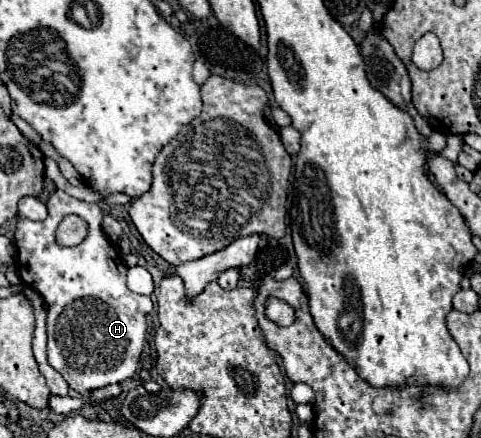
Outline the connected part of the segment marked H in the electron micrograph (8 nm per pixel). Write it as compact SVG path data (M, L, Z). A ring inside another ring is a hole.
M54 191L48 199L48 217L44 221L30 221L18 217L16 235L18 247L18 273L20 279L40 293L48 309L48 363L66 379L70 389L78 393L88 393L104 385L122 383L130 379L140 361L140 353L146 341L146 315L152 309L150 297L132 293L126 287L126 263L122 261L118 249L102 231L102 209L96 203L86 203L76 197L70 197L64 191ZM66 215L78 215L88 223L88 235L76 247L60 247L54 239L56 225Z

